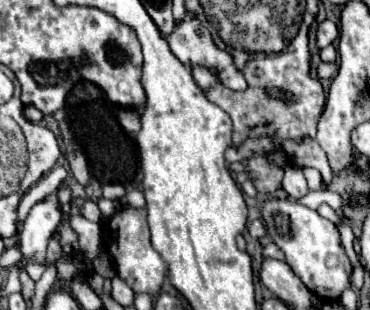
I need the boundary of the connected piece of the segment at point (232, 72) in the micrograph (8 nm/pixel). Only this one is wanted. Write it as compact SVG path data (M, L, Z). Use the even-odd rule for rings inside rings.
M188 18L182 24L176 24L174 32L168 38L172 54L184 64L200 64L208 70L216 70L220 80L232 90L244 90L248 84L240 70L234 66L234 60L224 50L216 48L210 38L210 32L196 20Z

